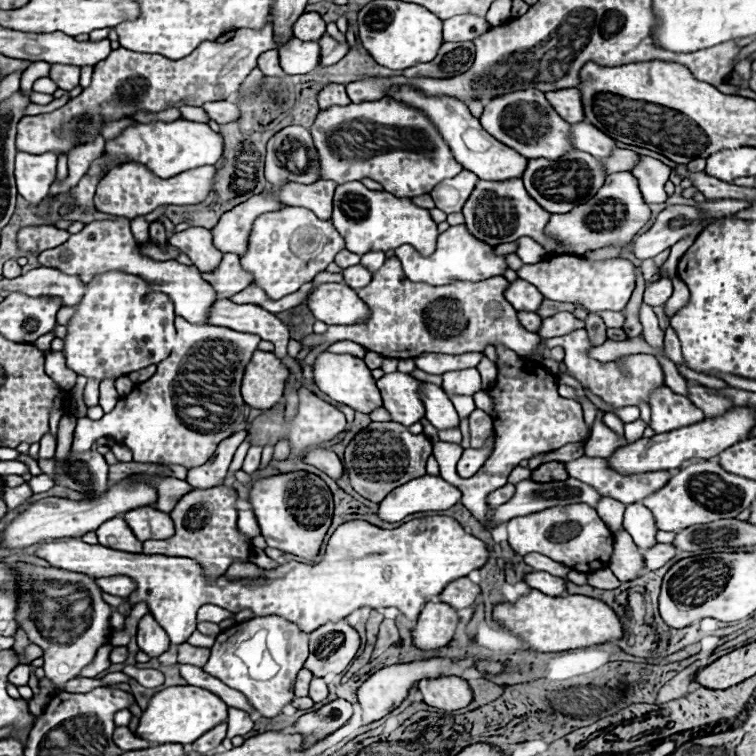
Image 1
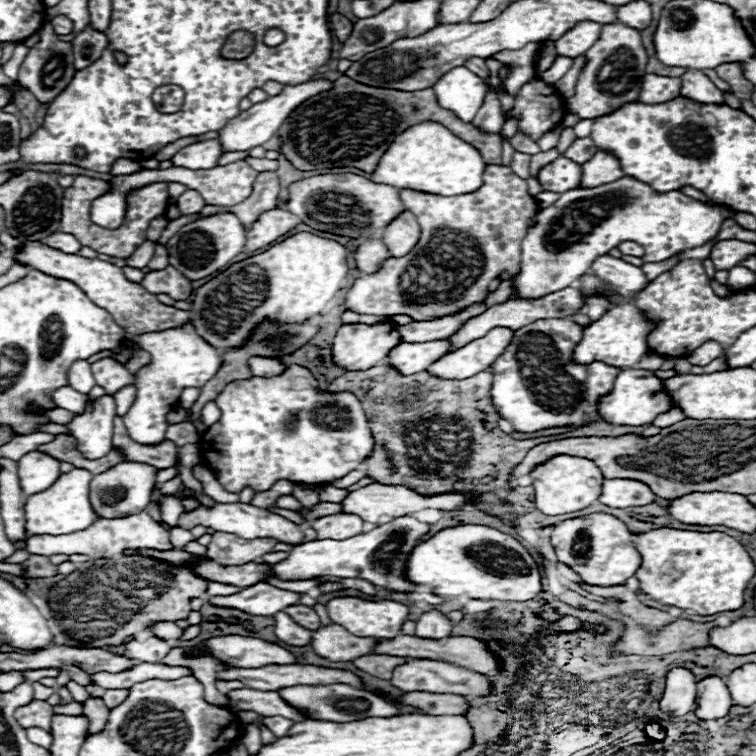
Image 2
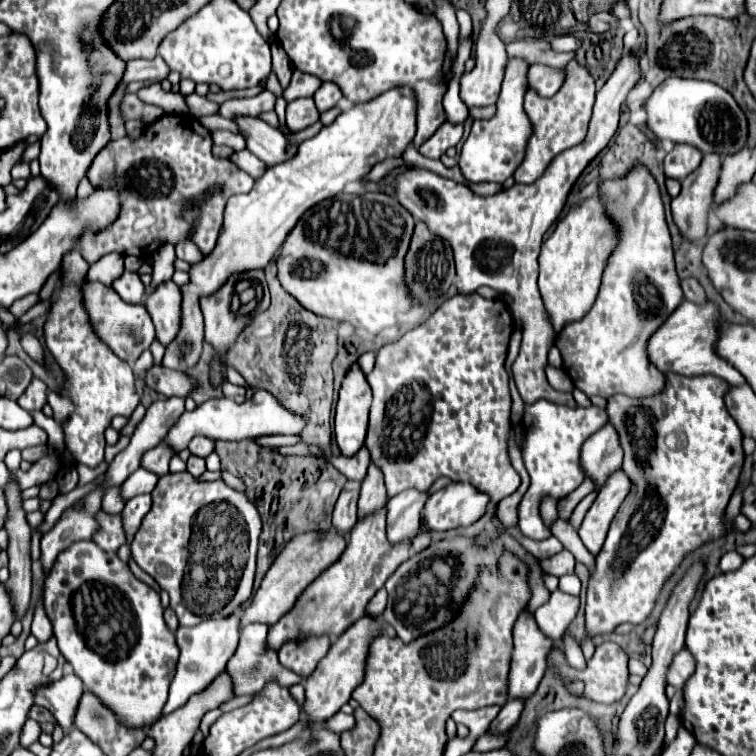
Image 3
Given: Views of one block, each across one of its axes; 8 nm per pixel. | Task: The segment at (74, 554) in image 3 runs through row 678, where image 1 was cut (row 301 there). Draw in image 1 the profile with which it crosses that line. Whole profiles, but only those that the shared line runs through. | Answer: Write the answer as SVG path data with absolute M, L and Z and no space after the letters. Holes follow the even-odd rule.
M108 272L96 276L88 286L86 294L76 306L76 314L68 324L68 336L64 338L66 364L80 376L86 378L120 378L150 364L164 360L174 346L174 306L170 298L162 292L150 290L150 286L140 278L124 272Z

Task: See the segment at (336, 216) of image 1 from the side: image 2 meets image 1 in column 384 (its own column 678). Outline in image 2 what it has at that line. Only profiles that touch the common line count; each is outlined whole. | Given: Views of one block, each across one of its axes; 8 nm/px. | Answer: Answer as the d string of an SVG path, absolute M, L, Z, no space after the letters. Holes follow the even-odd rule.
M620 178L616 182L598 186L598 188L584 188L584 190L568 190L560 194L560 198L548 206L536 212L534 224L530 224L528 234L522 242L522 258L520 258L520 272L512 278L512 284L516 288L512 298L542 298L550 292L568 288L572 282L580 278L580 274L588 272L592 266L592 260L598 254L606 254L612 248L616 248L620 242L630 240L644 248L644 262L660 262L684 248L700 246L716 238L720 224L724 218L734 216L728 208L716 208L706 206L690 196L684 196L682 192L672 194L656 194L650 186L644 186L642 182L636 182L632 178Z

